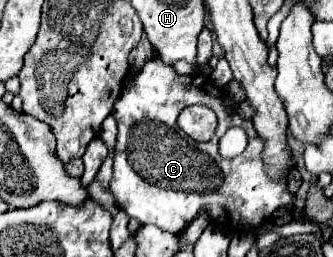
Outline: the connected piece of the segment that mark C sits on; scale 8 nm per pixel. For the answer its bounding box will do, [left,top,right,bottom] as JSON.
[110,60,294,236]

